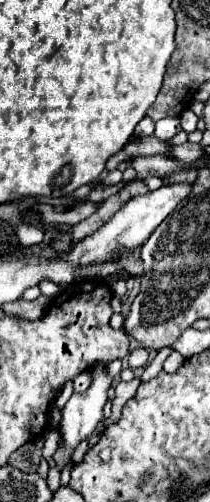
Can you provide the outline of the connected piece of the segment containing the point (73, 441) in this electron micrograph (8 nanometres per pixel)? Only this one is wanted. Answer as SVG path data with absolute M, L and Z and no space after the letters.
M97 364L91 370L91 384L85 394L73 394L63 408L63 420L61 420L61 436L63 436L63 448L57 450L55 462L61 470L65 462L71 458L77 444L85 438L89 438L97 424L103 420L103 406L107 402L107 390L113 384L113 378L107 372L105 364Z

